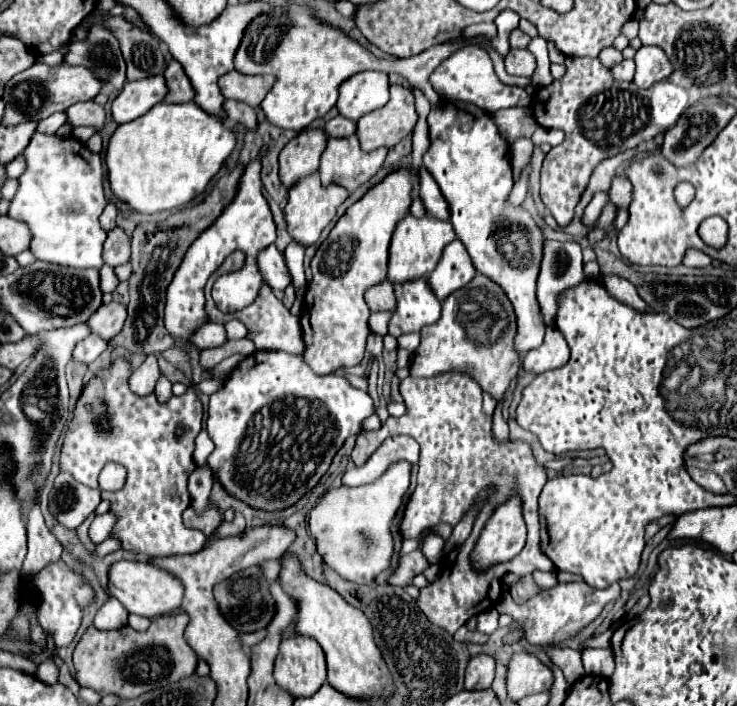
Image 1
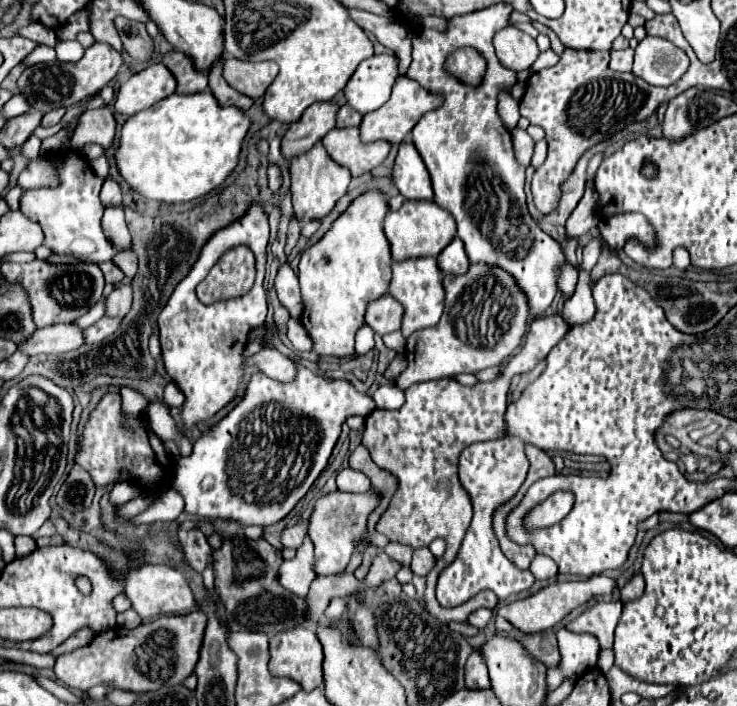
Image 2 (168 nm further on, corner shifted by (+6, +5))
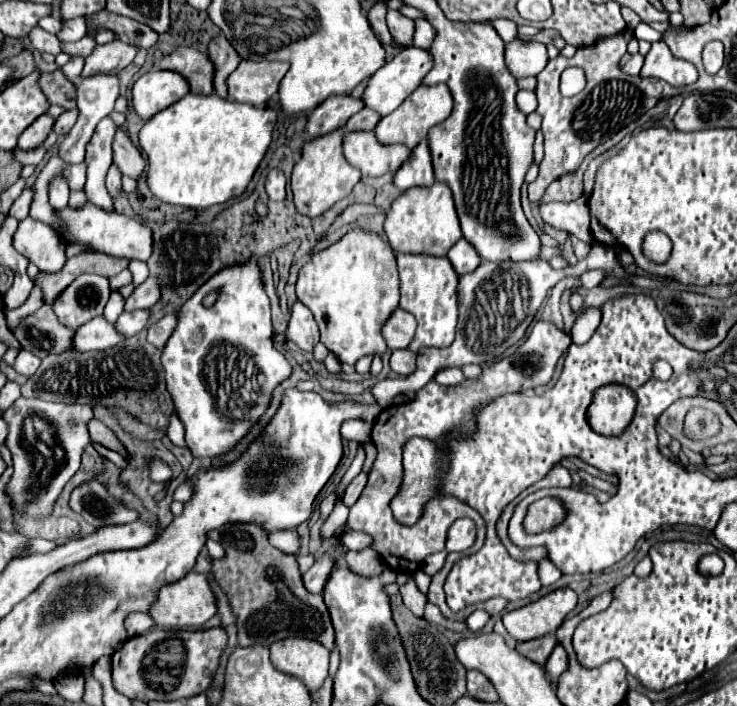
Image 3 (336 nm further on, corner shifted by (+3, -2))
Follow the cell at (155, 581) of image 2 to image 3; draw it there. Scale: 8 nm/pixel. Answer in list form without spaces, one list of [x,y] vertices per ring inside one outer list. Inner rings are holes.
[[[190,571],[184,579],[180,579],[180,583],[162,587],[150,615],[156,619],[160,629],[190,629],[190,627],[202,627],[208,619],[216,615],[216,611],[218,611],[216,597],[212,593],[208,577],[204,573]]]

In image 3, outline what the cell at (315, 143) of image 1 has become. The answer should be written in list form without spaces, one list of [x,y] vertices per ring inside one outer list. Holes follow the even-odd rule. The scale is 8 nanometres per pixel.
[[[332,95],[308,115],[306,131],[310,133],[312,139],[326,135],[326,133],[346,125],[346,121],[354,113],[358,113],[362,107],[364,107],[362,99],[354,99],[352,95]]]

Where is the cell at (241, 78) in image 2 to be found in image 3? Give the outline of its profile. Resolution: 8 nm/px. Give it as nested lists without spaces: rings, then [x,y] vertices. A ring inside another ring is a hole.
[[[240,61],[238,69],[228,75],[228,97],[262,107],[278,93],[288,67],[282,61]]]

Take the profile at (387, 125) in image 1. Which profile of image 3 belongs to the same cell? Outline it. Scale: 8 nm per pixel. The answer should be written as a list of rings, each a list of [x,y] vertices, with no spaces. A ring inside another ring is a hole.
[[[444,83],[440,85],[420,85],[396,111],[382,117],[376,125],[374,133],[380,139],[380,143],[404,143],[408,147],[416,147],[422,139],[426,139],[428,129],[442,123],[452,111],[452,97]]]

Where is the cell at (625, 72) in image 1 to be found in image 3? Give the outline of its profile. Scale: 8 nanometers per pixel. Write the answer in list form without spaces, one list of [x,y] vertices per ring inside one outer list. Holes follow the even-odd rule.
[[[626,53],[624,57],[622,57],[622,71],[624,73],[628,73],[628,75],[640,75],[640,69],[642,69],[642,63],[644,63],[644,57],[640,55],[640,53],[636,53],[636,55],[630,55],[630,53]]]

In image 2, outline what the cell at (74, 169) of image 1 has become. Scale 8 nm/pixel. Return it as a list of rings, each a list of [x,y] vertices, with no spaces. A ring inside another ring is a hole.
[[[69,148],[65,152],[63,150],[53,152],[49,158],[55,162],[59,184],[25,190],[19,200],[21,204],[19,210],[43,228],[43,234],[45,234],[43,246],[47,246],[53,254],[73,256],[81,262],[95,260],[95,264],[111,260],[119,250],[115,250],[113,244],[101,232],[103,206],[99,202],[99,192],[101,192],[105,178],[97,176],[91,170],[87,158],[75,148]]]

